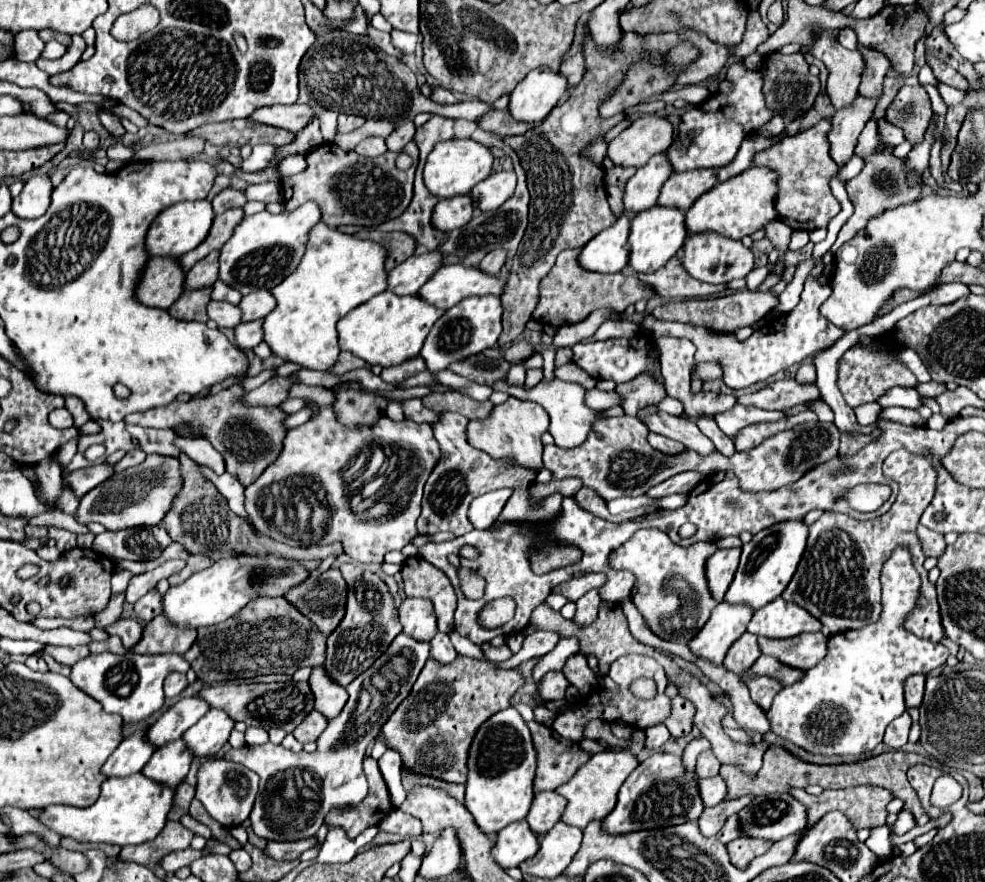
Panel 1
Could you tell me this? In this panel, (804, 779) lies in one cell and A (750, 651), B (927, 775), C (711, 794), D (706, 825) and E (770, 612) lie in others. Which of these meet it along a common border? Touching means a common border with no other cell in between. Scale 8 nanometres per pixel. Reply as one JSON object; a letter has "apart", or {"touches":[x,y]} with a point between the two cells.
{"A":"apart","B":{"touches":[915,790]},"C":{"touches":[726,785]},"D":{"touches":[740,796]},"E":"apart"}

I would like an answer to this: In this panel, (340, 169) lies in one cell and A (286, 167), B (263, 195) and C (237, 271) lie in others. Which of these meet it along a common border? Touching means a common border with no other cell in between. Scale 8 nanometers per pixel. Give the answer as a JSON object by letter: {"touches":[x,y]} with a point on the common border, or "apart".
{"A":{"touches":[300,171]},"B":{"touches":[281,191]},"C":{"touches":[308,201]}}

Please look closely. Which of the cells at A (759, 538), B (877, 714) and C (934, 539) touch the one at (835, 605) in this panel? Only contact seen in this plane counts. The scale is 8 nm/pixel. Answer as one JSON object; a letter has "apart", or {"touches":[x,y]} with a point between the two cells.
{"A":{"touches":[799,562]},"B":{"touches":[881,598]},"C":{"touches":[920,541]}}

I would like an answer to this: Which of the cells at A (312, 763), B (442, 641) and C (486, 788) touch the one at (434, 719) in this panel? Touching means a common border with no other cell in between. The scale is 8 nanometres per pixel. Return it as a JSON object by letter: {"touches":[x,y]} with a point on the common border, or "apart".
{"A":{"touches":[406,695]},"B":{"touches":[443,662]},"C":{"touches":[474,737]}}

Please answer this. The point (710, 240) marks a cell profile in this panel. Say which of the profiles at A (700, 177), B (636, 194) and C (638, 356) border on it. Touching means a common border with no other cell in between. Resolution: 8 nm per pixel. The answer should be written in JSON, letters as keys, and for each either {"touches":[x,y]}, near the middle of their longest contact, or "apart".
{"A":"apart","B":"apart","C":"apart"}

